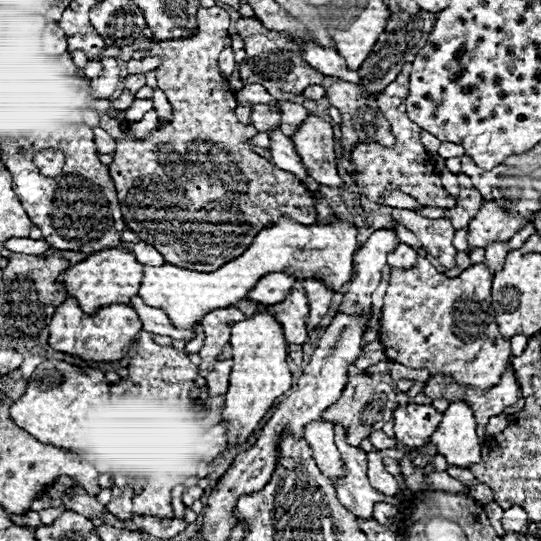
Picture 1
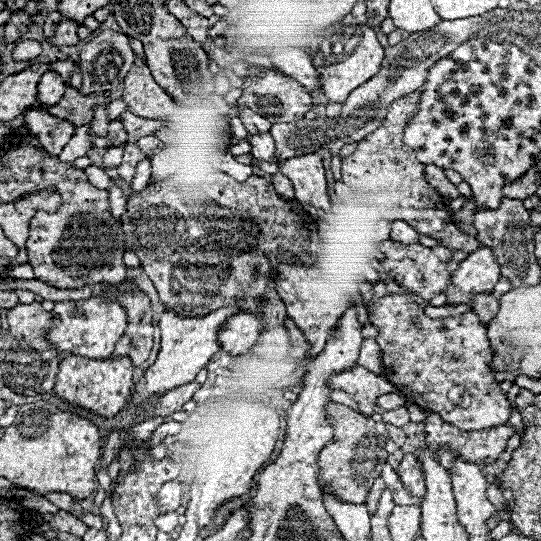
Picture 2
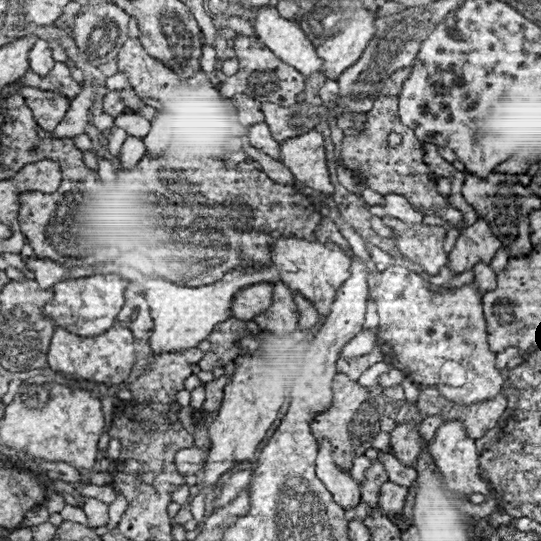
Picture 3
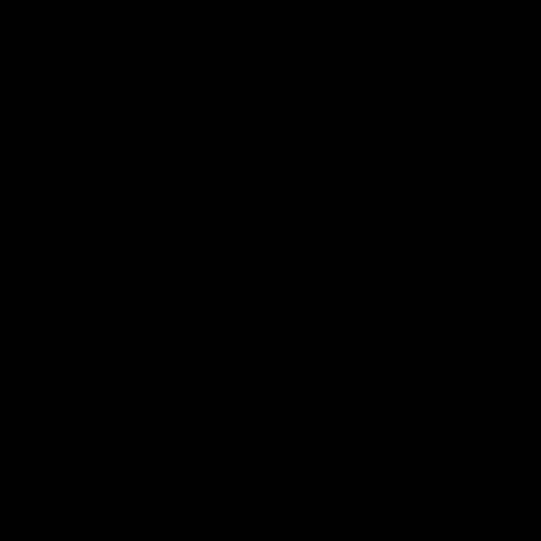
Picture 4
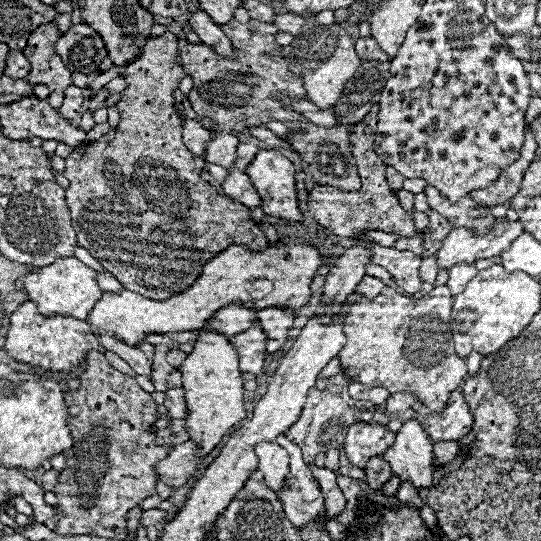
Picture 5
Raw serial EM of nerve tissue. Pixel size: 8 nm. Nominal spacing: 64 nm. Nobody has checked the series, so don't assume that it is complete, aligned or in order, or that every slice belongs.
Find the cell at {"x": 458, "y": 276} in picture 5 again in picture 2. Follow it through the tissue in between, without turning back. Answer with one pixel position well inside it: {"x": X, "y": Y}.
{"x": 487, "y": 306}

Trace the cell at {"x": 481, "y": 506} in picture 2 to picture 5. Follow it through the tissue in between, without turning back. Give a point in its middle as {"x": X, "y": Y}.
{"x": 412, "y": 458}

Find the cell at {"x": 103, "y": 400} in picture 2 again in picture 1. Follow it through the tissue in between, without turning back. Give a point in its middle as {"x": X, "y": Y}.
{"x": 104, "y": 337}

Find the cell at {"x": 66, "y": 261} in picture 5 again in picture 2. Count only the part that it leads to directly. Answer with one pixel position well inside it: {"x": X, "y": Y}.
{"x": 92, "y": 329}

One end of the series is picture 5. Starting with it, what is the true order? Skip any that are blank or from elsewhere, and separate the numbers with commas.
5, 1, 3, 2

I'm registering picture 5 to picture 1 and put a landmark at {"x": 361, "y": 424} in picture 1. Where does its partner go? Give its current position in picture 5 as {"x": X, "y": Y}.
{"x": 316, "y": 447}

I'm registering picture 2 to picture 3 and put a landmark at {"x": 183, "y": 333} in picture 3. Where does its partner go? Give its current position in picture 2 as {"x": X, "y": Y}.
{"x": 180, "y": 362}

